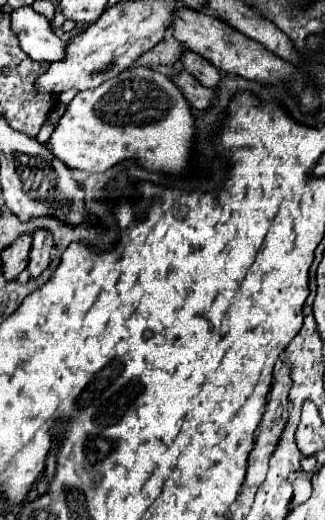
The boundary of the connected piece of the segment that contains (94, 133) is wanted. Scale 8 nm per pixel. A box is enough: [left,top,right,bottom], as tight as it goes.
[45,66,193,174]

